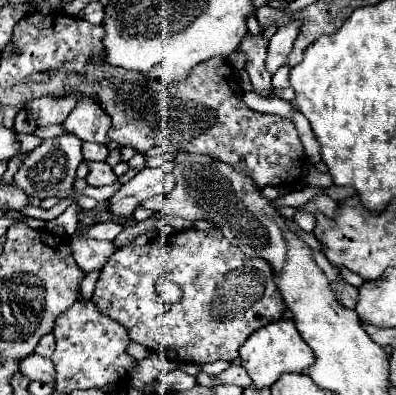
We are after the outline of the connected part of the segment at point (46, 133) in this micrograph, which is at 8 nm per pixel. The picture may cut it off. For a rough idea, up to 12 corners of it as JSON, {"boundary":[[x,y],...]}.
{"boundary":[[62,125],[37,127],[33,134],[41,139],[60,136]]}

